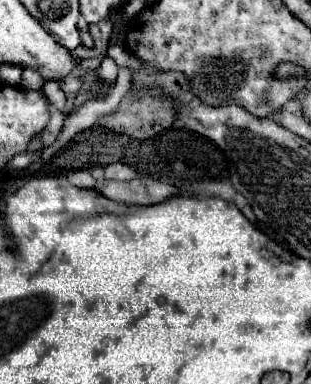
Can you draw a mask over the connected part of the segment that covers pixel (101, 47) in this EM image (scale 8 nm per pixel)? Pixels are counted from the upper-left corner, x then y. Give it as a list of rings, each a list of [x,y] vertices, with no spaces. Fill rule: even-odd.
[[[103,19],[97,25],[89,25],[89,33],[93,37],[93,47],[73,51],[73,55],[79,55],[79,57],[103,57],[107,53],[107,43],[109,43],[109,37],[111,37],[112,27],[113,23],[109,19]]]

